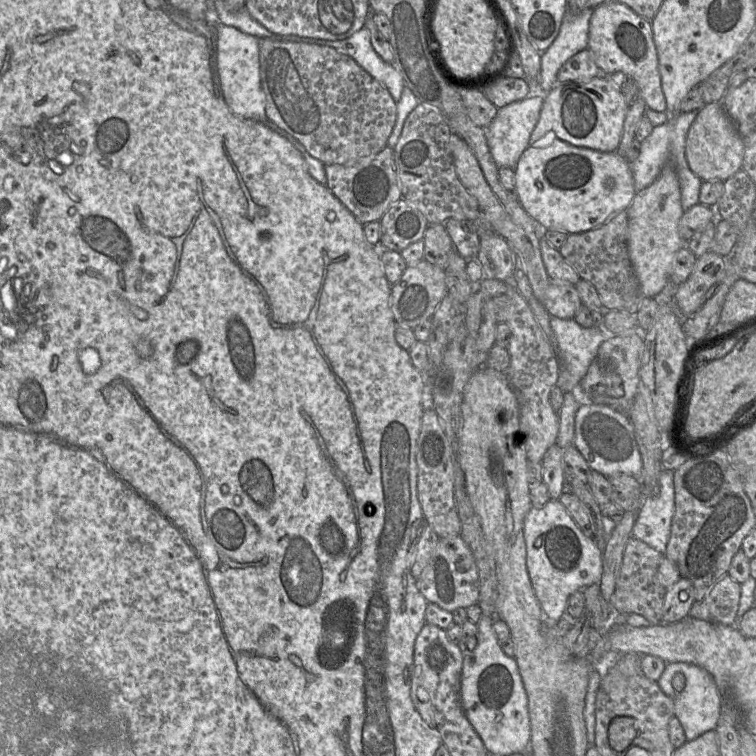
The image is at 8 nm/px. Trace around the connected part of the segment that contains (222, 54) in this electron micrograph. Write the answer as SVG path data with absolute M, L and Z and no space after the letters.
M218 13L217 16L217 71L223 100L234 115L264 124L264 121L269 120L265 113L266 98L260 79L259 39L227 26Z

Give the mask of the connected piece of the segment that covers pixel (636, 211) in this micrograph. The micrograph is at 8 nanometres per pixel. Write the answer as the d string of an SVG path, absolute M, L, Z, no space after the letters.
M669 161L650 186L635 194L627 208L628 253L644 297L655 297L669 282L673 259L685 245L679 234L683 213L677 172L675 165Z

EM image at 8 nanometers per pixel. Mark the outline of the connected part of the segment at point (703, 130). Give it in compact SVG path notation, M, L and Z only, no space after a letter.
M722 102L705 104L686 137L686 158L693 173L702 181L725 181L742 169L743 154L743 137L736 131Z

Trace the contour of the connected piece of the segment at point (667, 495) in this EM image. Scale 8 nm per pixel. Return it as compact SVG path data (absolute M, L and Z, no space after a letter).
M663 469L657 495L645 495L637 512L632 536L665 554L675 513L674 471Z

